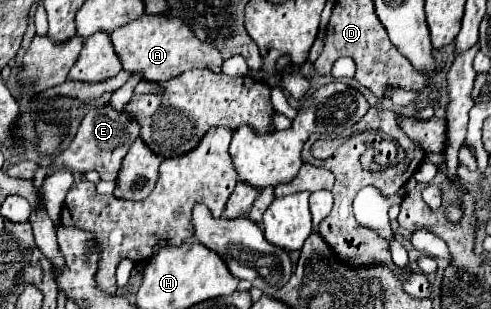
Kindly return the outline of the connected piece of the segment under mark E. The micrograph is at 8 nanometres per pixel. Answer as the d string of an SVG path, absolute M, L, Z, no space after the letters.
M104 104L100 108L92 108L84 116L76 132L76 138L70 142L70 146L62 154L54 158L54 162L58 168L68 168L80 174L86 174L88 170L96 170L102 180L116 180L122 160L138 136L140 136L138 122L134 122L126 112L118 112L110 108L108 104Z

